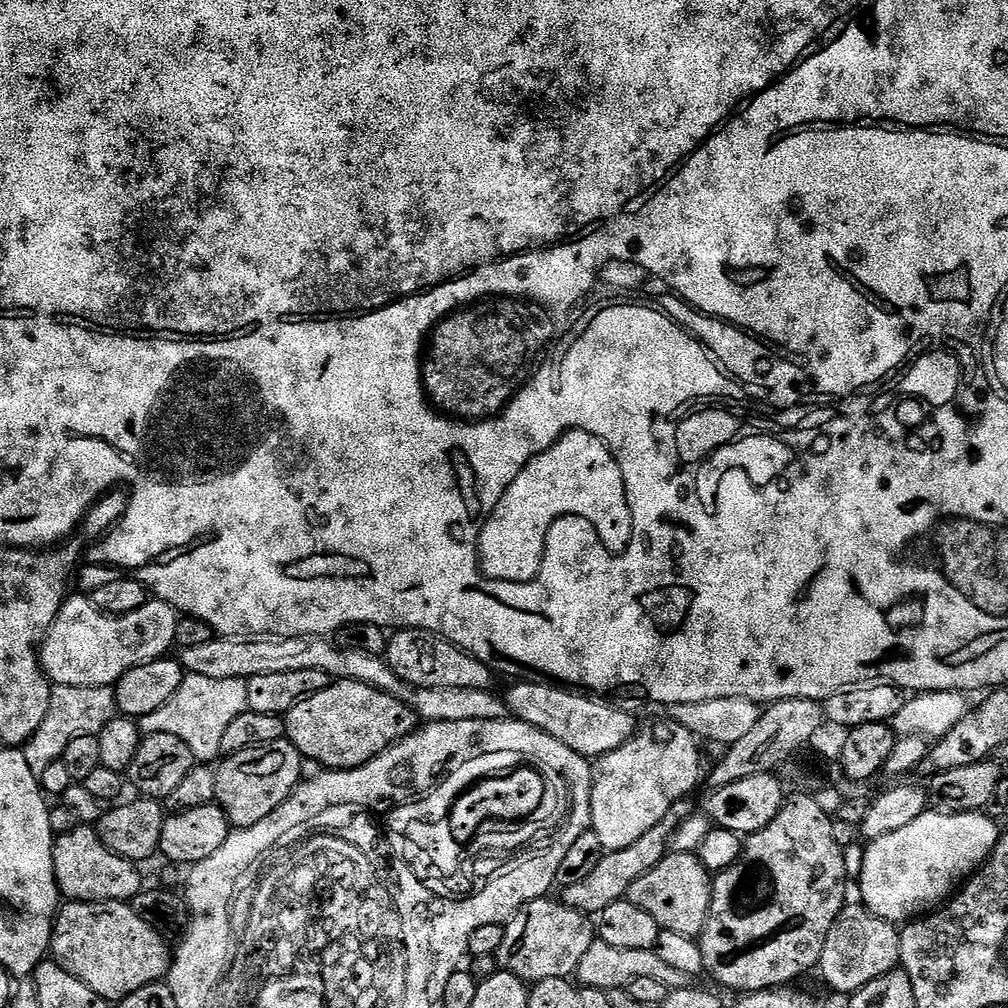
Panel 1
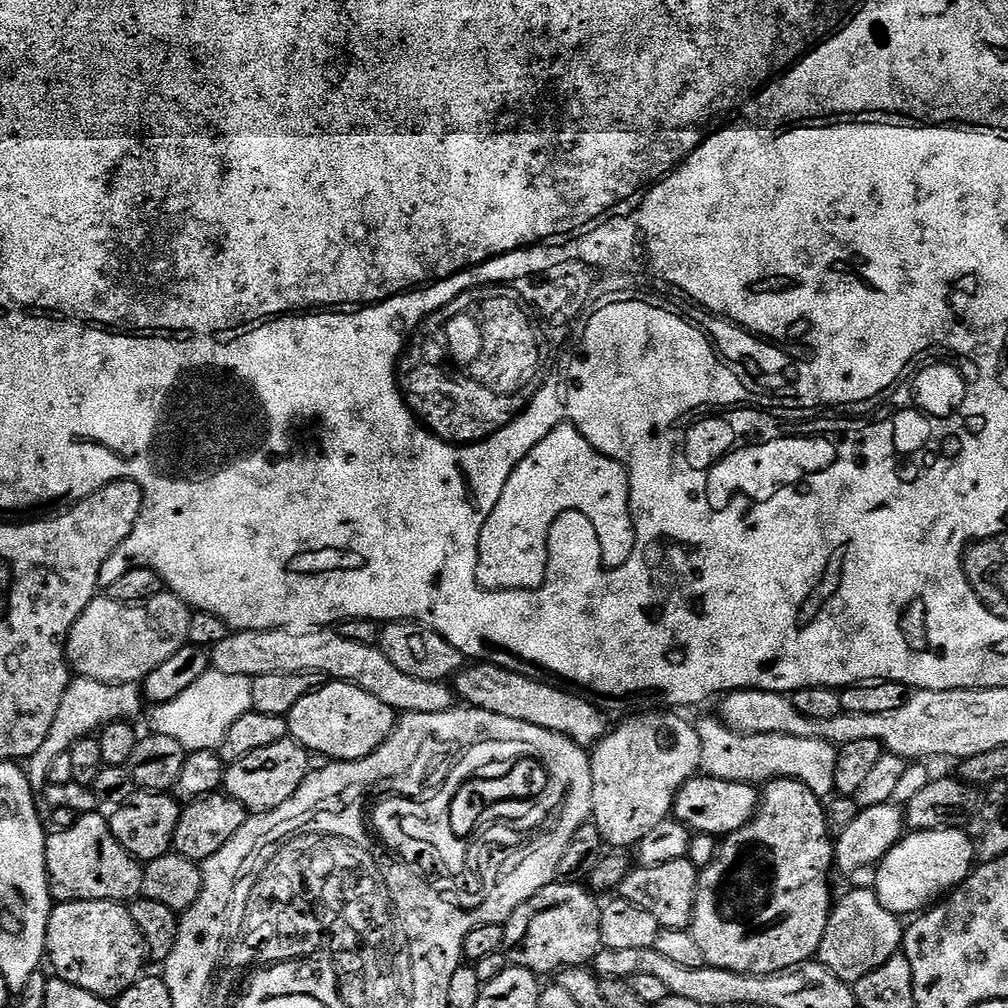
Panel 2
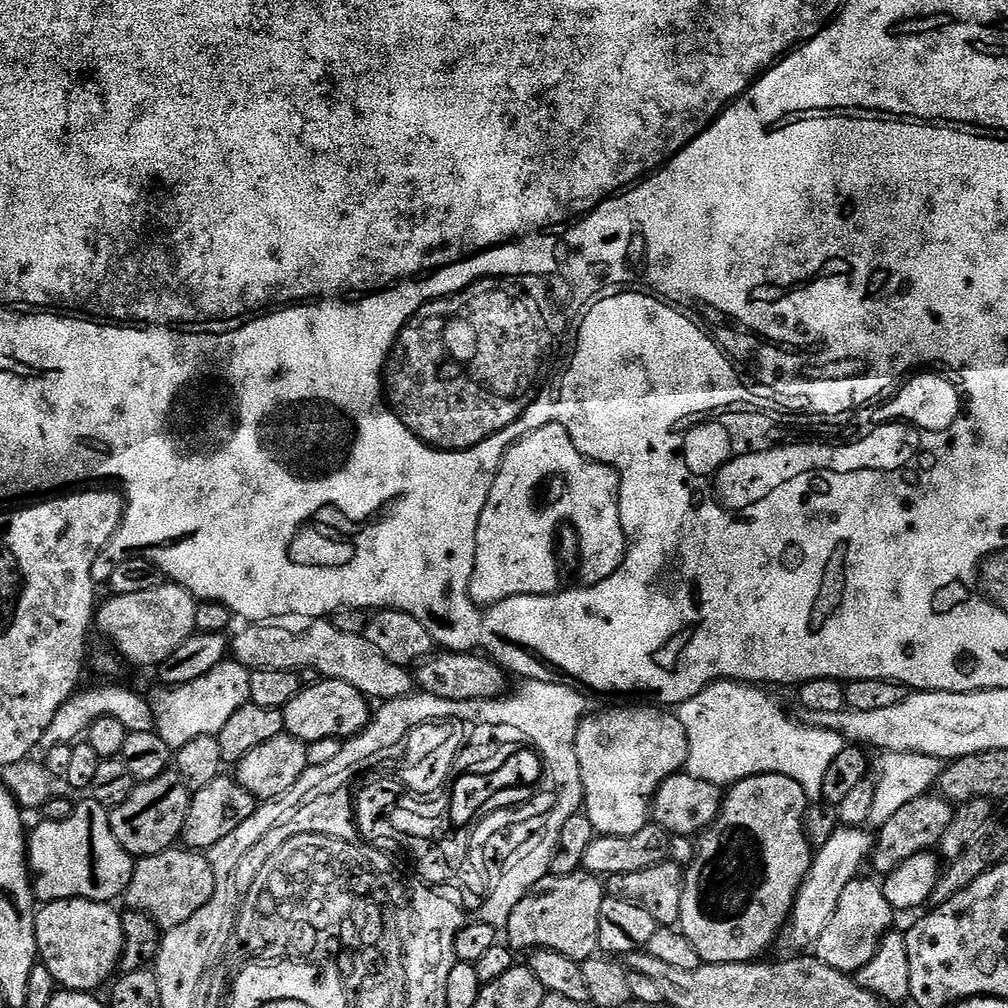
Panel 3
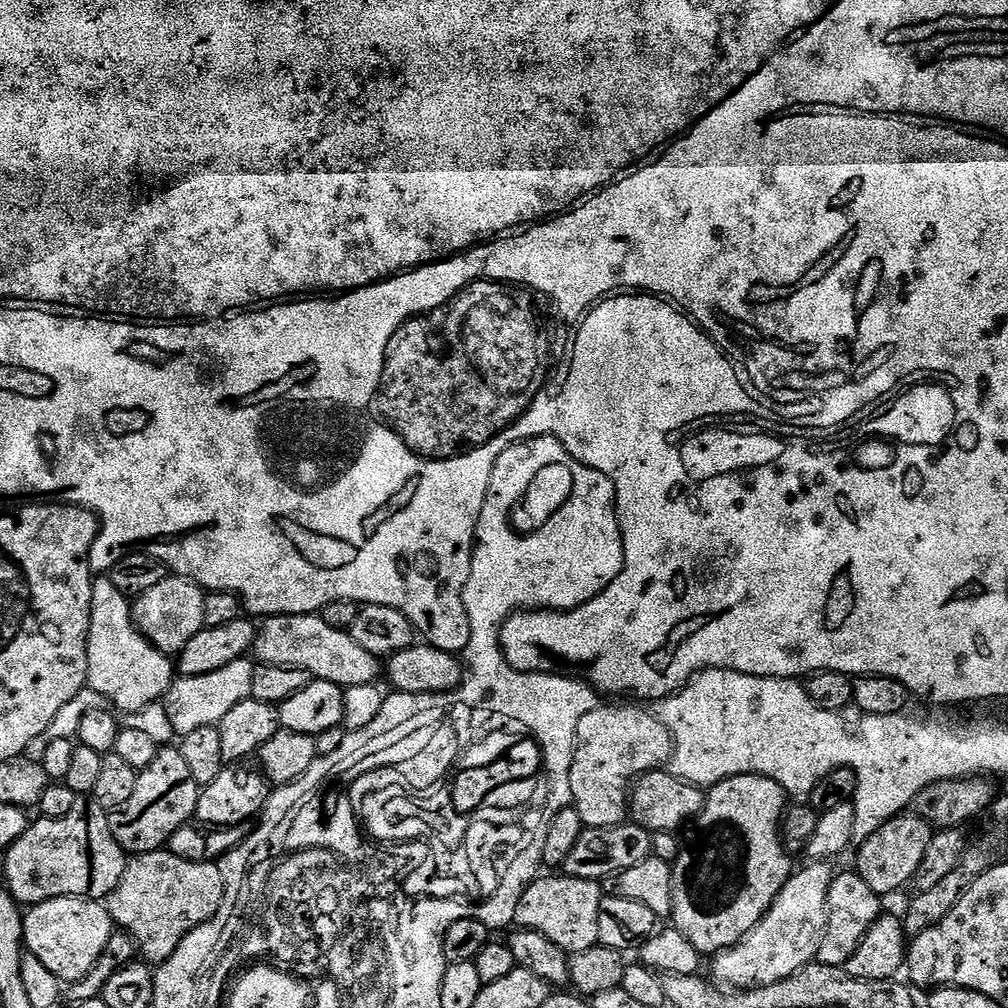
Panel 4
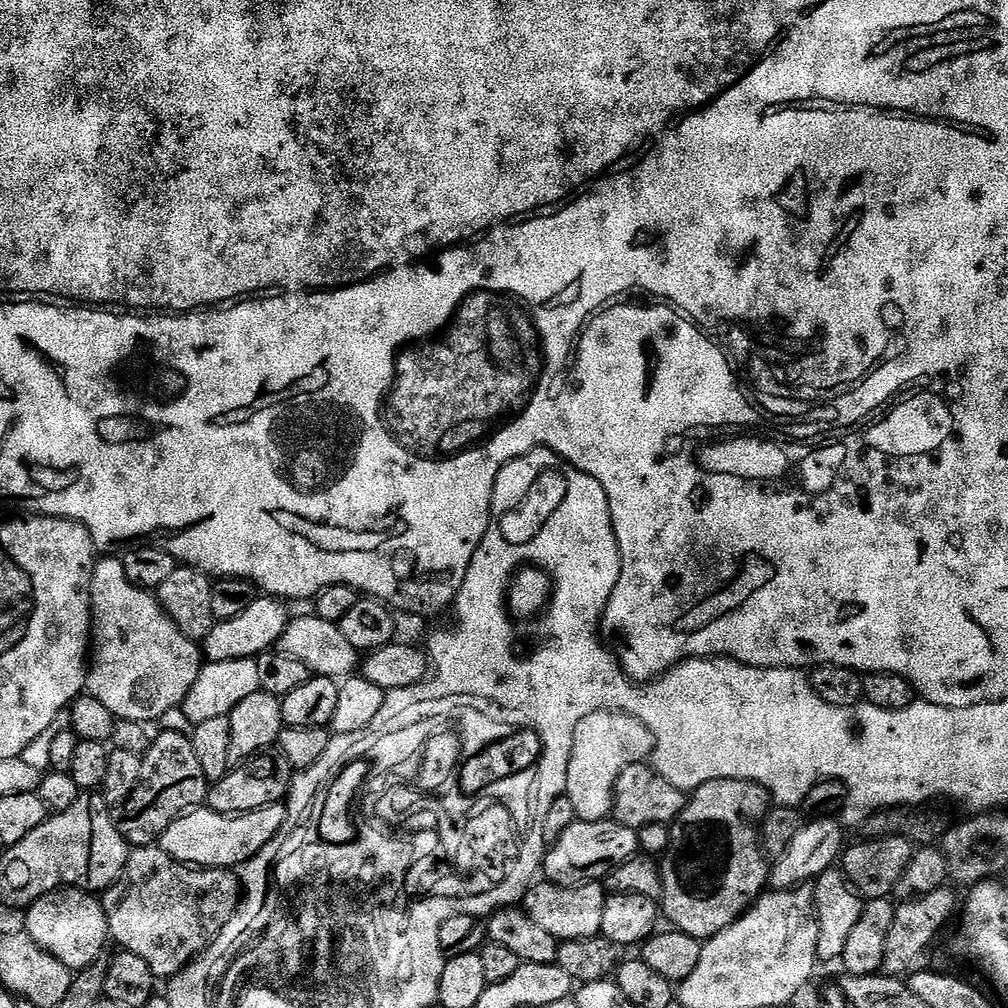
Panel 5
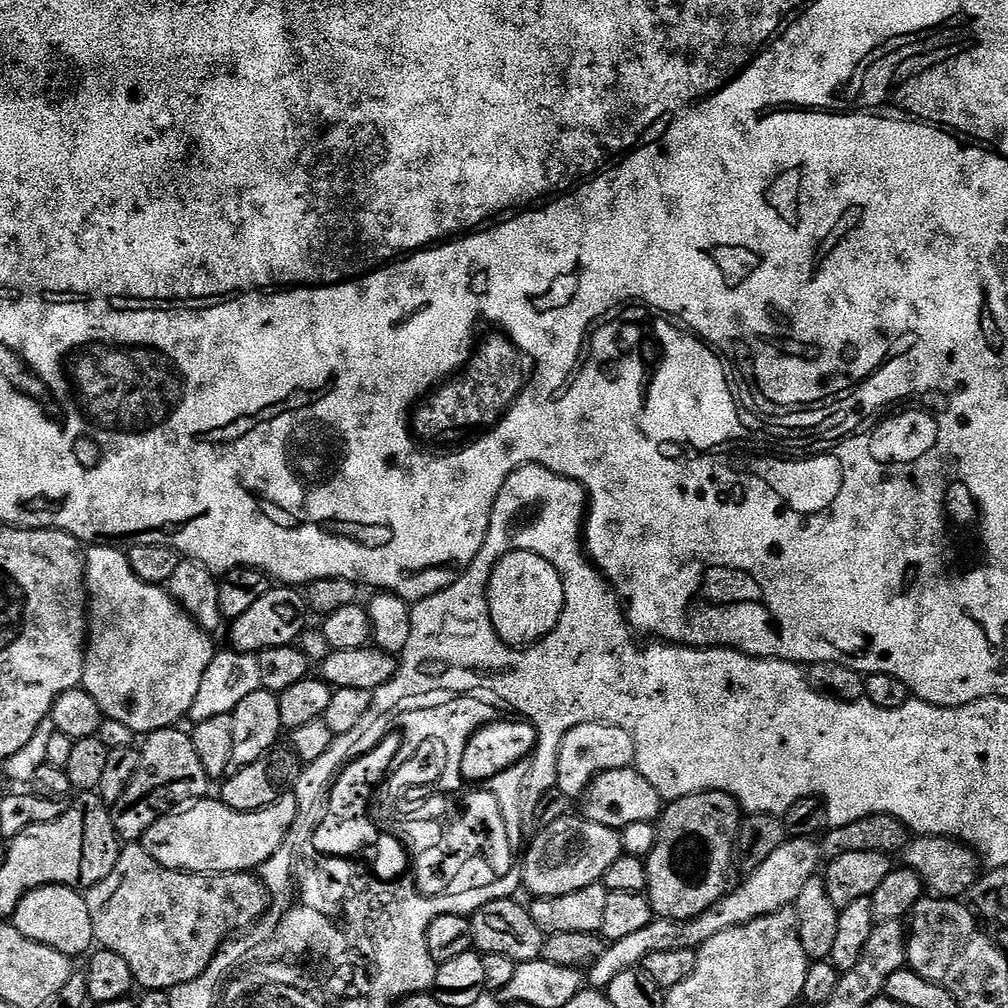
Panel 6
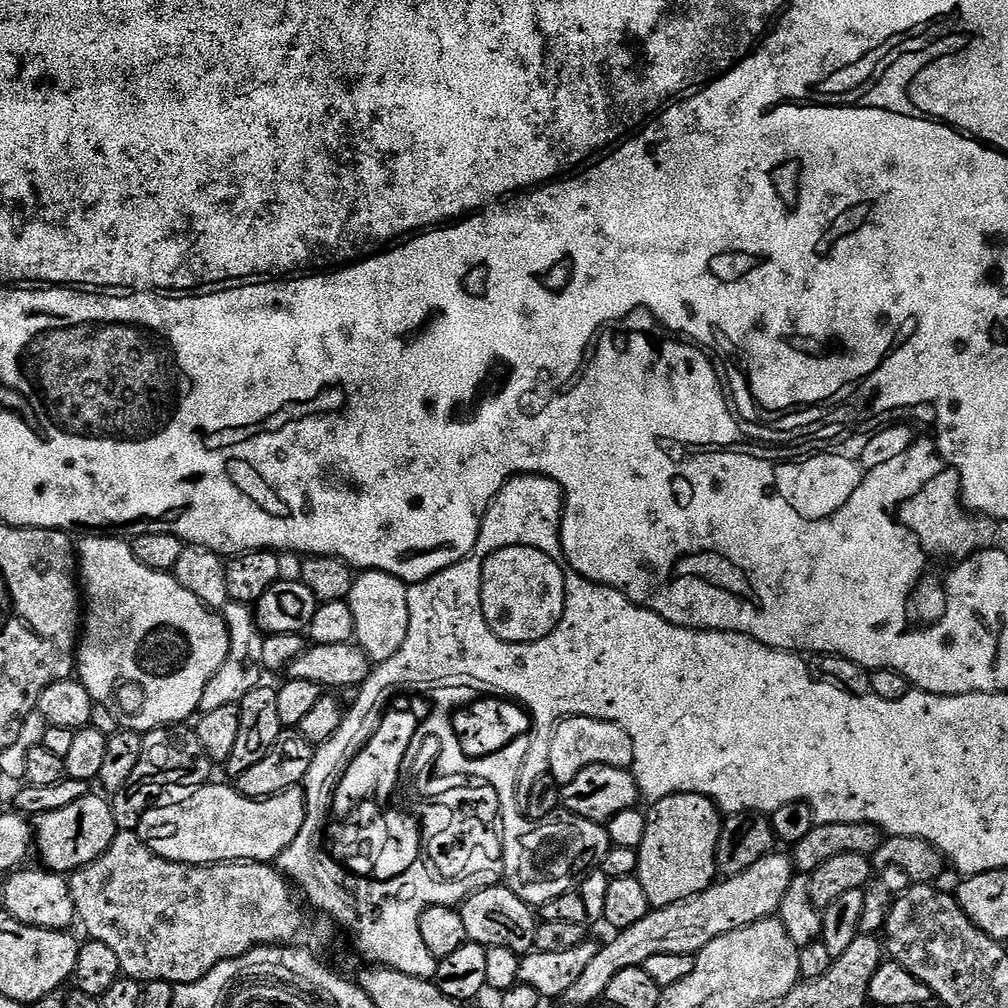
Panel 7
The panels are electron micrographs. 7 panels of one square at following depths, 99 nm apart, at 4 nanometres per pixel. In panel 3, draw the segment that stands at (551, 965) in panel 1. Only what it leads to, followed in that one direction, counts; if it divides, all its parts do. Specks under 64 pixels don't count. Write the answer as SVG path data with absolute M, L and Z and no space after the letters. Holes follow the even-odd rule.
M581 870L575 872L573 876L561 876L551 882L553 884L545 892L537 891L535 894L530 894L514 906L514 914L510 914L506 929L507 943L516 950L545 948L554 950L558 954L566 954L566 958L574 958L581 962L592 959L600 948L598 918L602 914L602 902L606 895L605 881L599 876L593 876Z

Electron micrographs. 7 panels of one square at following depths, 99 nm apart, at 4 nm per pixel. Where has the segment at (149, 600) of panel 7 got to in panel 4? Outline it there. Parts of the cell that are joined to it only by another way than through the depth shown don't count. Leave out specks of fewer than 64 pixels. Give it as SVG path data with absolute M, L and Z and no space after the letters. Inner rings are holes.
M96 578L92 582L92 613L90 614L90 634L88 635L88 683L102 694L107 703L117 713L127 714L142 711L156 701L163 701L168 687L174 679L174 664L165 652L159 652L132 621L129 597L123 596L114 586L111 578Z

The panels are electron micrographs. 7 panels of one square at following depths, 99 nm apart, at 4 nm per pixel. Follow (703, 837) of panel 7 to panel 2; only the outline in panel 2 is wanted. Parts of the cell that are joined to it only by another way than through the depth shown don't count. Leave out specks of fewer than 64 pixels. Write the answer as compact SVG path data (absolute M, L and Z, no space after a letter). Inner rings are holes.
M769 780L760 792L760 805L750 823L734 830L719 841L713 860L700 872L700 881L696 883L696 905L692 911L690 931L694 942L702 950L705 965L710 968L721 968L747 976L769 976L782 970L790 970L799 964L805 964L819 953L822 934L826 934L826 922L832 913L834 895L832 884L828 879L834 873L834 844L830 839L830 829L824 821L824 804L821 797L815 794L800 780Z

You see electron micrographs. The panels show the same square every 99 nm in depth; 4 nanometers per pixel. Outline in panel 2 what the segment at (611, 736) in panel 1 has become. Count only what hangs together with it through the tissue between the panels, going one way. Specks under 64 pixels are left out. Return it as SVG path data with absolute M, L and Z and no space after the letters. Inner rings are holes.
M472 662L461 668L454 677L454 692L459 699L460 696L464 699L461 701L467 707L481 708L490 714L502 714L502 718L518 718L522 722L530 722L530 726L542 726L542 730L570 738L579 748L591 749L610 731L610 723L592 705L595 703L591 699L572 690L531 680L514 670L499 668L497 664Z

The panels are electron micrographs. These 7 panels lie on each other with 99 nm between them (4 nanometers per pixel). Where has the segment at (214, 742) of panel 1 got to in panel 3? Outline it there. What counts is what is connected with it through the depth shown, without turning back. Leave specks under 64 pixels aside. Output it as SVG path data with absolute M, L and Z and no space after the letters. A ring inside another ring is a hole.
M234 659L223 660L210 674L202 674L202 678L194 678L194 682L186 682L175 686L160 686L151 693L152 708L147 697L137 694L133 689L104 686L92 688L89 692L77 691L54 714L54 722L46 726L46 734L42 734L40 748L47 750L59 744L75 744L98 722L98 718L115 718L126 726L131 733L148 733L155 731L166 742L166 746L178 749L186 746L194 738L215 736L222 726L230 722L234 712L249 703L250 678L252 672ZM156 719L156 724L154 724Z

